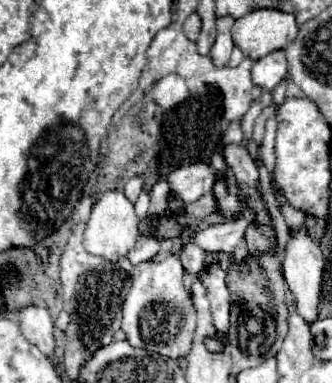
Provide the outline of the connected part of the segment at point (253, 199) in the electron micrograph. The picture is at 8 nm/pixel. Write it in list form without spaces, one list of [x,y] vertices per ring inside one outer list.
[[[244,143],[224,145],[222,147],[222,155],[224,155],[224,161],[226,161],[228,169],[236,175],[236,179],[238,179],[238,183],[242,187],[242,195],[248,199],[248,205],[256,211],[258,221],[262,223],[264,235],[268,235],[268,239],[276,247],[276,233],[274,233],[274,227],[270,225],[270,215],[264,211],[264,201],[256,193],[258,169],[256,169],[256,165],[254,165],[248,149],[244,147]]]

